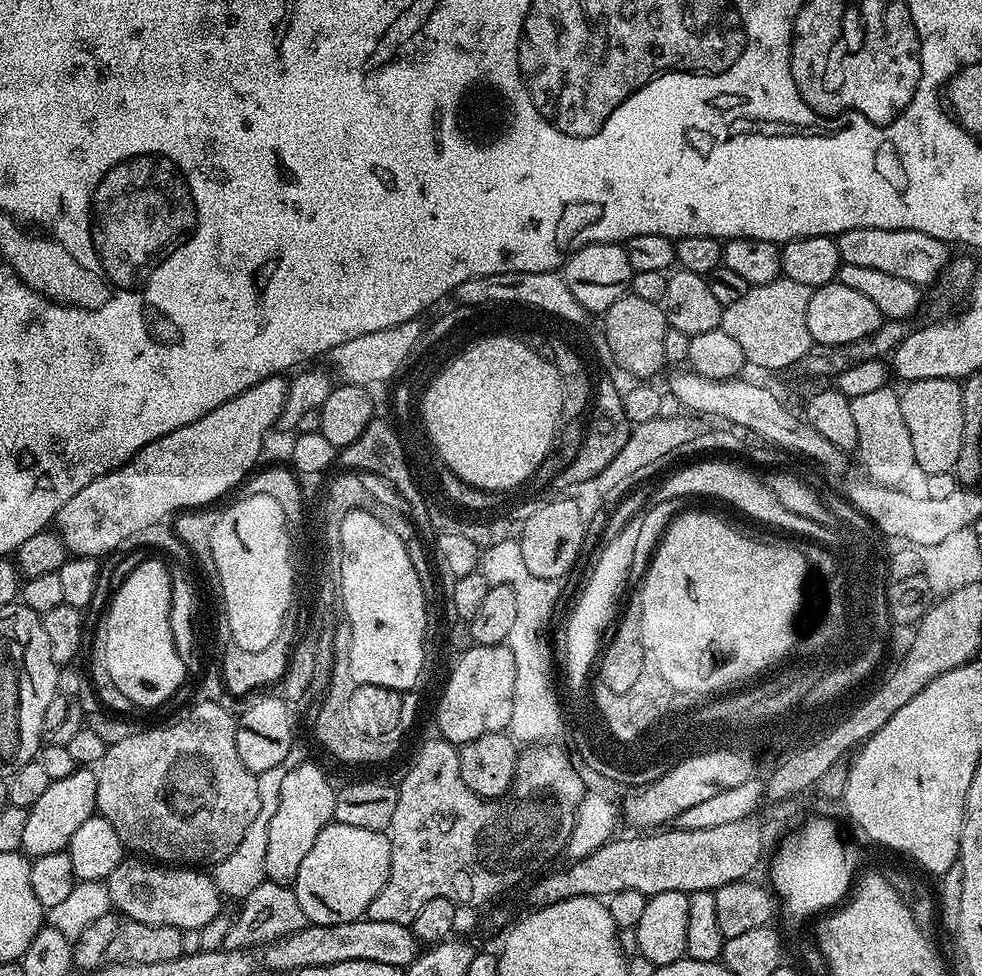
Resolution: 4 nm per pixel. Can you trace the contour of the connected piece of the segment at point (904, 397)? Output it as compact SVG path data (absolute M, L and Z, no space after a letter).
M946 378L914 380L908 389L900 392L902 418L906 418L906 430L910 430L910 443L914 446L916 467L925 477L952 472L958 462L958 450L962 450L962 390L961 381Z

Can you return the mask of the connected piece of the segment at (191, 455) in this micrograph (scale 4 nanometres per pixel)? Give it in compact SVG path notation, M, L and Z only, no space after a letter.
M283 375L266 378L242 394L222 402L222 406L198 418L198 422L190 422L190 426L182 426L150 442L110 474L94 478L90 486L82 486L82 490L78 490L78 494L74 494L74 498L70 498L70 502L56 512L54 521L55 531L60 533L69 553L72 556L104 558L123 540L131 541L140 532L161 523L165 519L163 516L171 517L181 510L200 510L212 506L219 496L226 495L236 483L237 487L257 467L256 459L264 448L264 435L271 424L279 421L287 393L288 380Z

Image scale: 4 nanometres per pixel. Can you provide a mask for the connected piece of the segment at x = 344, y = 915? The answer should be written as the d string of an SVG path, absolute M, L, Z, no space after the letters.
M335 822L327 824L318 834L314 846L302 858L302 866L298 866L298 878L294 891L298 898L298 906L302 906L302 914L308 924L337 924L338 922L354 922L367 913L370 902L378 898L382 886L386 886L390 874L390 858L392 842L387 831L362 830L358 826L346 826Z

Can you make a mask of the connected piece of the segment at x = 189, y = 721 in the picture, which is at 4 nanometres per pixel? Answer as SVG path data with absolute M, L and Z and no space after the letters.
M197 703L197 708L177 724L132 732L109 743L102 762L95 765L98 782L96 810L114 826L129 853L168 866L215 866L238 850L238 842L258 818L257 773L242 766L236 745L237 717L222 706Z

